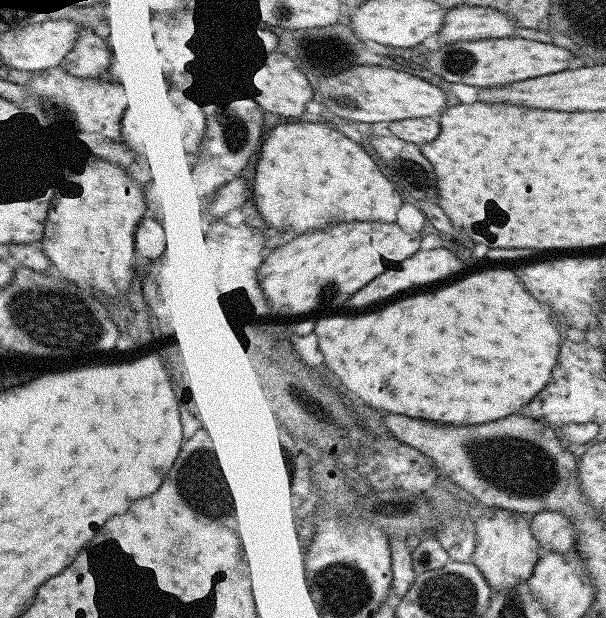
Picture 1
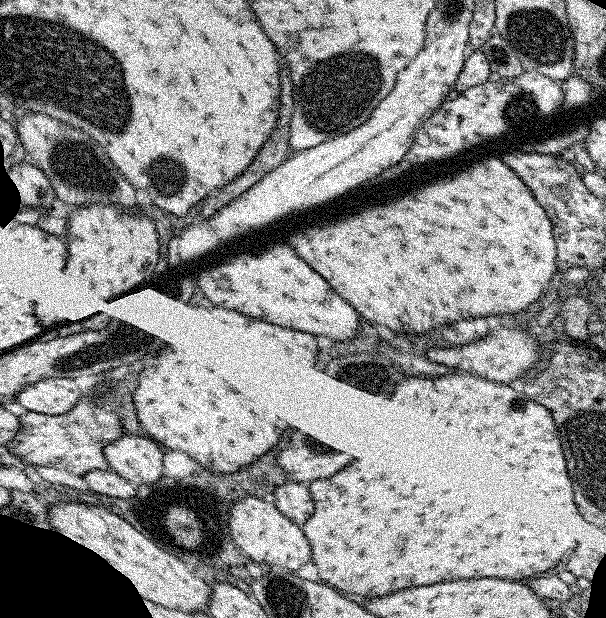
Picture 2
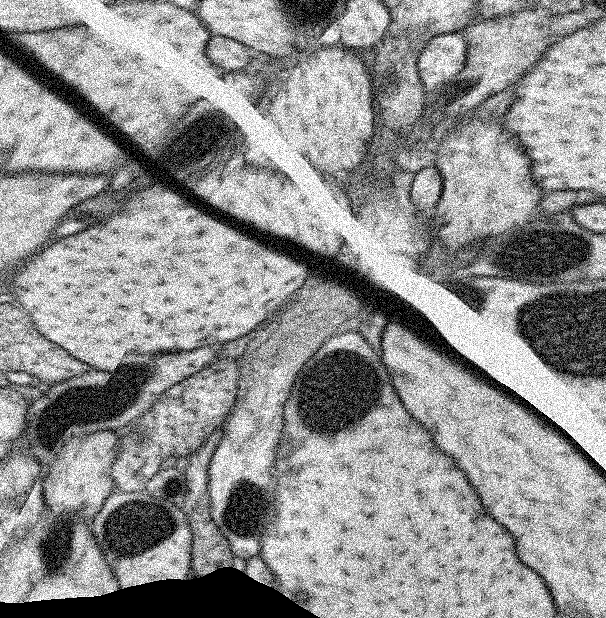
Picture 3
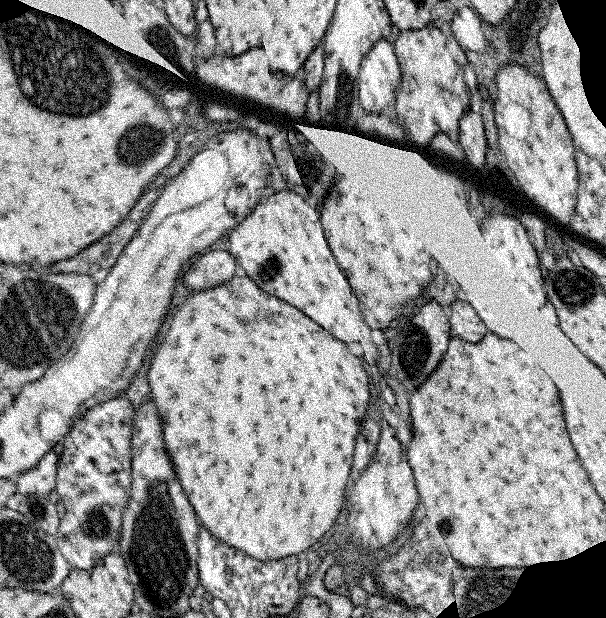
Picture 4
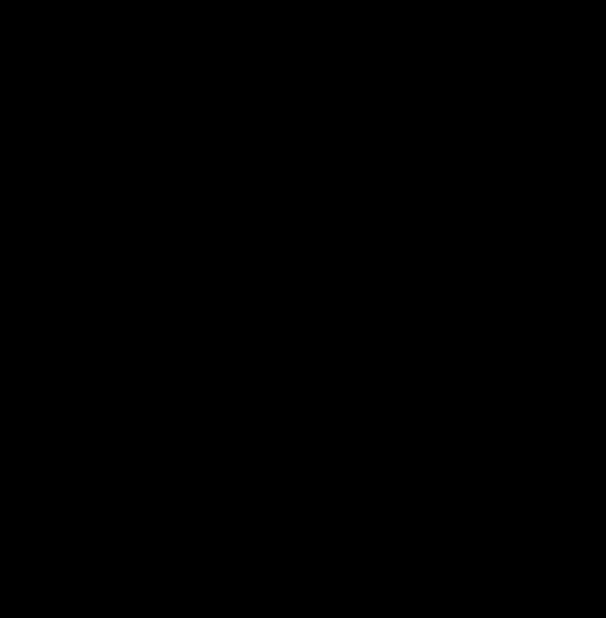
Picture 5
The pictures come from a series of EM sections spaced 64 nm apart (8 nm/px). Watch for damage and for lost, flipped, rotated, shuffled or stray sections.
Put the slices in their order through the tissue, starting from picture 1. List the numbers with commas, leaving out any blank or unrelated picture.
1, 3, 4, 2

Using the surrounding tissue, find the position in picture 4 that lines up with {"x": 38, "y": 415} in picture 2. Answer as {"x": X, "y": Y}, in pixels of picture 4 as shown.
{"x": 400, "y": 57}

